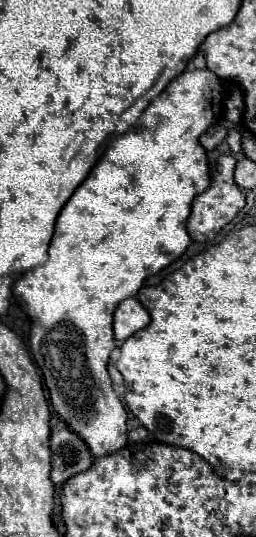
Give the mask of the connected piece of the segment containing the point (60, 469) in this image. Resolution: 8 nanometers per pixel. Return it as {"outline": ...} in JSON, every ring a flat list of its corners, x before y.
{"outline":[[62,428,60,432,52,434,50,450,52,450,50,478,56,488,60,488,68,478,88,470,94,460,86,444,80,442,80,438,68,428]]}

